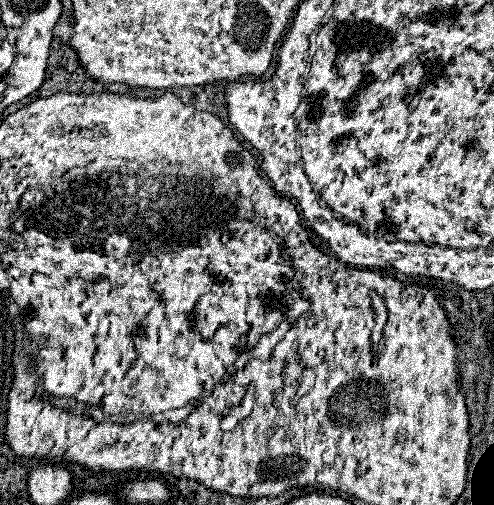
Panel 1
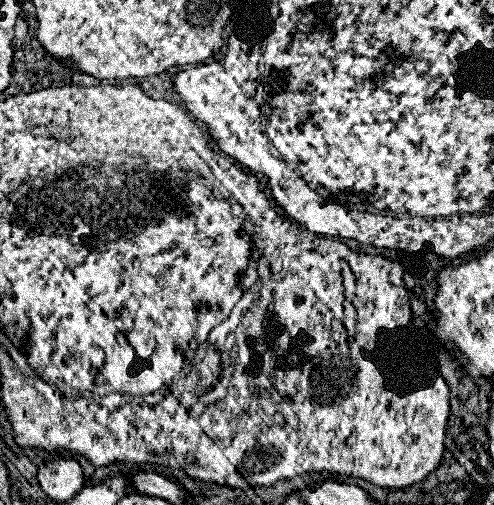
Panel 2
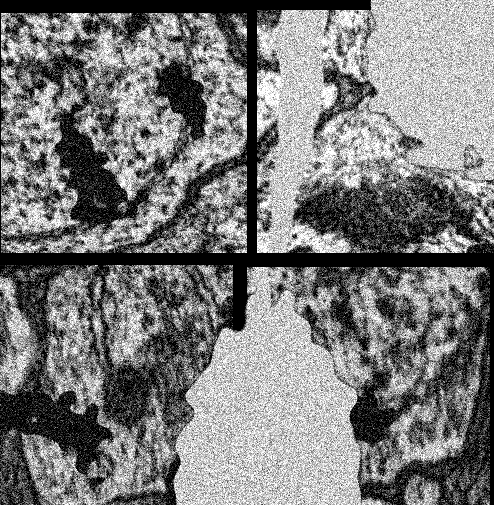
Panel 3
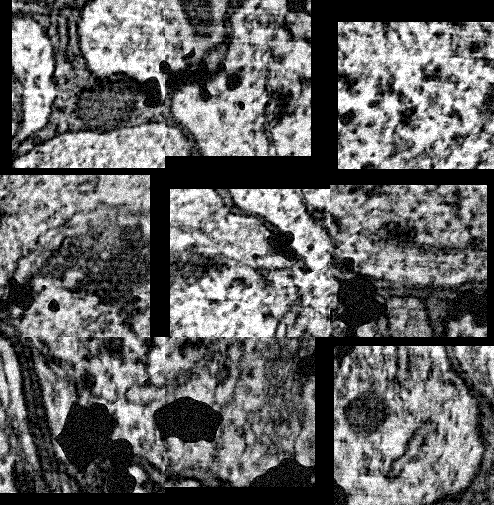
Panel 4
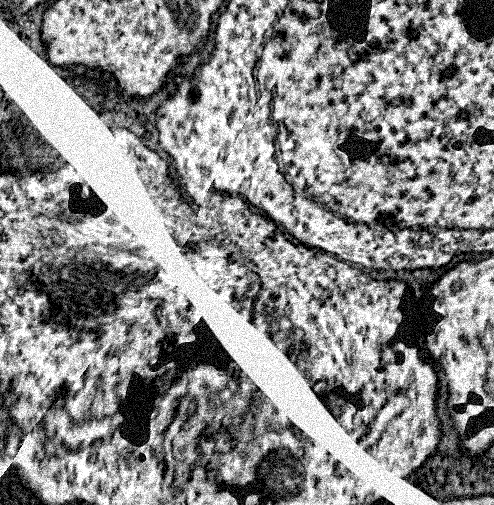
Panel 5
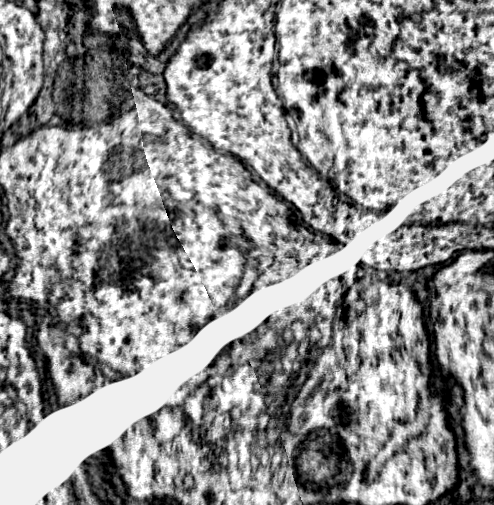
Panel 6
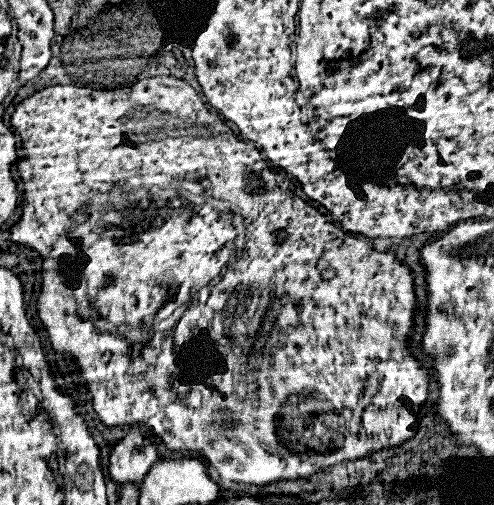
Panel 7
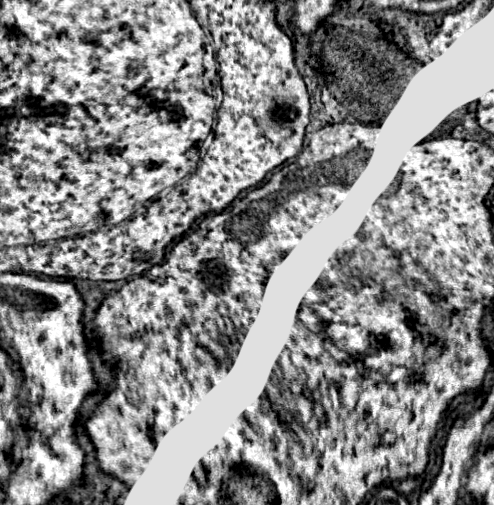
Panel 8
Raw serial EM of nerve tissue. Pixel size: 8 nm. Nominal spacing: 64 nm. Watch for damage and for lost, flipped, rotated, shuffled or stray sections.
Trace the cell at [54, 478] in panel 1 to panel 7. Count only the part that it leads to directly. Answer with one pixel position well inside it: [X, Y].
[129, 461]

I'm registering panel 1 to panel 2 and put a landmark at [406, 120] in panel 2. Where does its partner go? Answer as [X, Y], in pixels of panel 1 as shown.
[432, 142]

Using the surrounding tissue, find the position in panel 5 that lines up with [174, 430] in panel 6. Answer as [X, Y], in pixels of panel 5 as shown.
[105, 426]

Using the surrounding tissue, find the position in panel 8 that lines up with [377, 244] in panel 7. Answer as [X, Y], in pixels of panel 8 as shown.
[114, 288]

